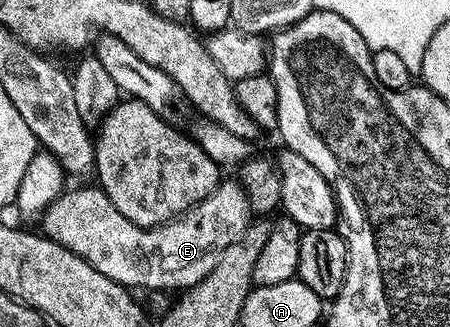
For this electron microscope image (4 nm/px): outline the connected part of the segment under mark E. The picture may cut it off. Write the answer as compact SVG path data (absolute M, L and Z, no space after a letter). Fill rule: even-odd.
M236 178L227 179L218 182L217 187L207 198L199 200L184 215L179 215L176 219L161 224L160 227L140 227L127 221L127 217L123 217L123 213L119 213L119 209L111 205L107 193L97 185L81 187L78 191L66 190L46 208L39 221L45 226L42 228L49 238L83 257L95 269L99 269L99 273L111 277L111 281L121 284L122 287L126 289L146 287L149 291L177 293L203 281L203 277L207 277L207 273L215 269L222 253L235 241L242 239L250 225L249 192Z

